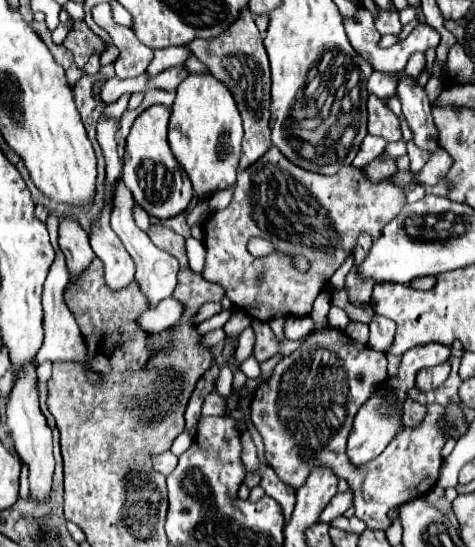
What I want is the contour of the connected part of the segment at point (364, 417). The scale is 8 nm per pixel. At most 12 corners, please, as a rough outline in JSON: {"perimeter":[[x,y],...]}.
{"perimeter":[[418,345],[354,417],[348,459],[378,457],[402,429],[418,371],[446,363],[450,347]]}

